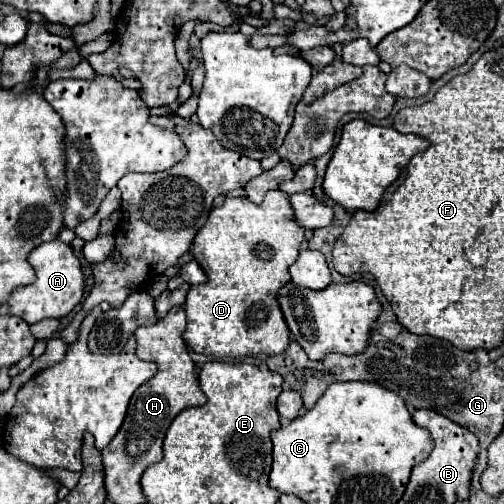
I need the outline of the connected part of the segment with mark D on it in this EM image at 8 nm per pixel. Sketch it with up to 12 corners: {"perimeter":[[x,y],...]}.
{"perimeter":[[287,194],[225,198],[191,254],[185,344],[283,354],[275,290],[305,230]]}

